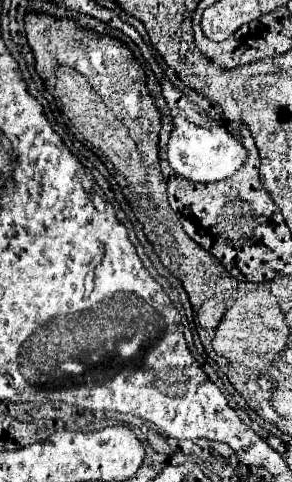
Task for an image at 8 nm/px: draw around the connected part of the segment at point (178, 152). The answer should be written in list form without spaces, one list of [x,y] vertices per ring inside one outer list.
[[[156,77],[156,81],[160,83],[162,97],[166,99],[166,103],[170,107],[170,115],[172,115],[172,131],[170,131],[168,151],[166,151],[172,171],[194,183],[216,183],[216,181],[232,177],[246,159],[244,145],[238,143],[212,117],[208,117],[206,113],[202,115],[202,109],[196,107],[176,87],[172,87],[164,77]]]

